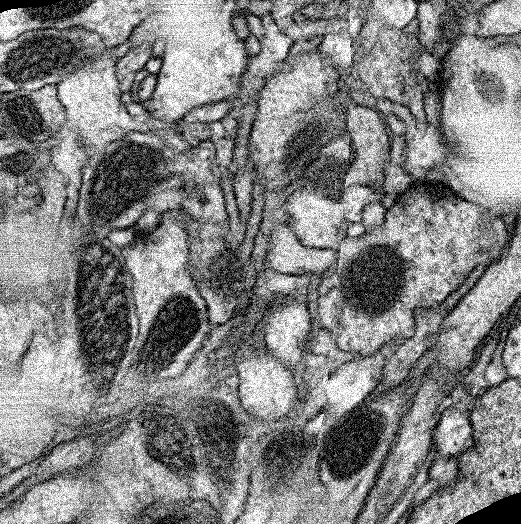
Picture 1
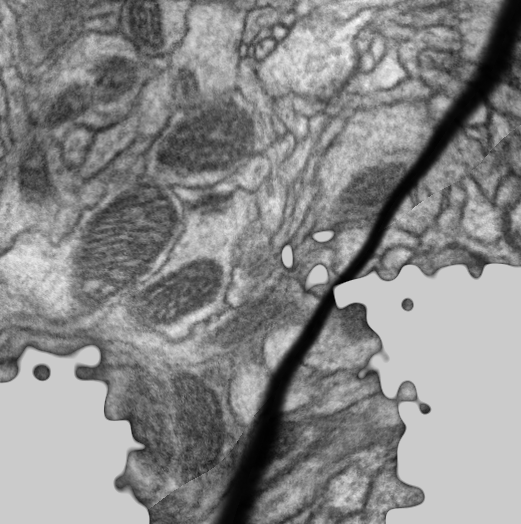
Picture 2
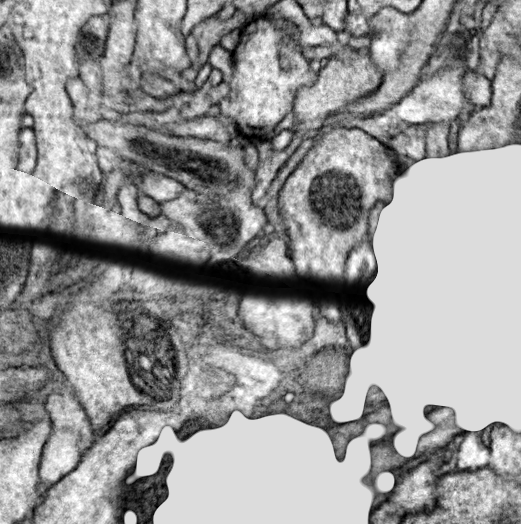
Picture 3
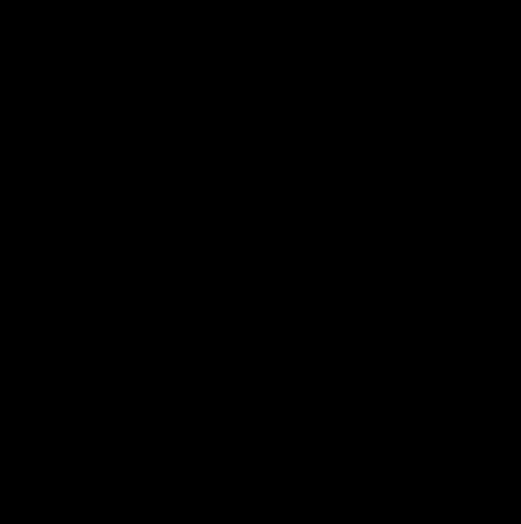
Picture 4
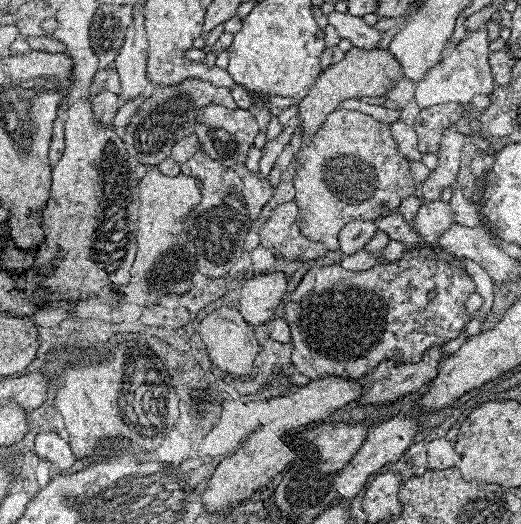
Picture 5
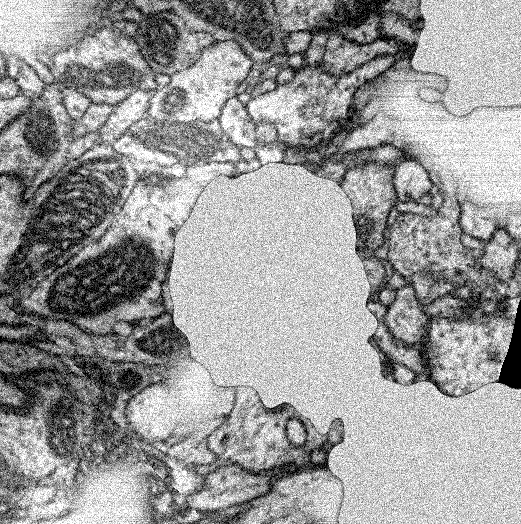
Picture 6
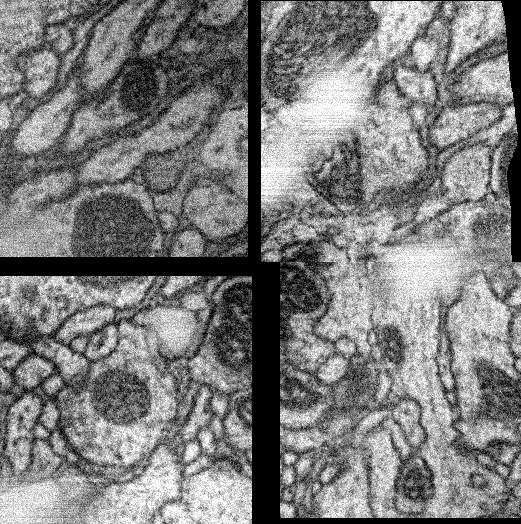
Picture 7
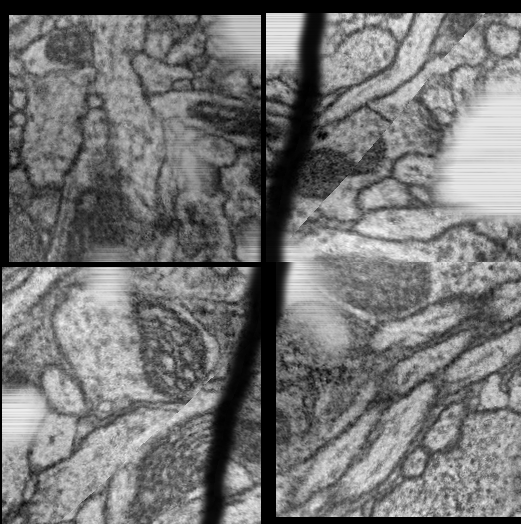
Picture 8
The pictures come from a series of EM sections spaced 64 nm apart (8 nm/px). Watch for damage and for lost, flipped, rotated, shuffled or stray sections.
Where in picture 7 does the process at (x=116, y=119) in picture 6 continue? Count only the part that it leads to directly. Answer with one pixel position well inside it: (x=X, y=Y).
(x=384, y=462)

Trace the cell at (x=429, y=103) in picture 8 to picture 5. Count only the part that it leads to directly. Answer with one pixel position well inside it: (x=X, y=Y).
(x=431, y=122)

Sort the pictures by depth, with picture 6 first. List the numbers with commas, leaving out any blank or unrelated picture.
6, 2, 1, 5, 7, 3, 8

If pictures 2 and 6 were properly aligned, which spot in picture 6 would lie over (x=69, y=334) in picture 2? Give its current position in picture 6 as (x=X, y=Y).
(x=10, y=338)

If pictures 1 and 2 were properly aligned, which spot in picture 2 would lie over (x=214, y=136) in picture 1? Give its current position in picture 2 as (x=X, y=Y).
(x=299, y=131)

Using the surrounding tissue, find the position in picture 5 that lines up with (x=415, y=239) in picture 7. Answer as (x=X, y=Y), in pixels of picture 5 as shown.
(x=68, y=290)

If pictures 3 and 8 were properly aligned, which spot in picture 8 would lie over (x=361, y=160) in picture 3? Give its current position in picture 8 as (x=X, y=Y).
(x=365, y=140)

